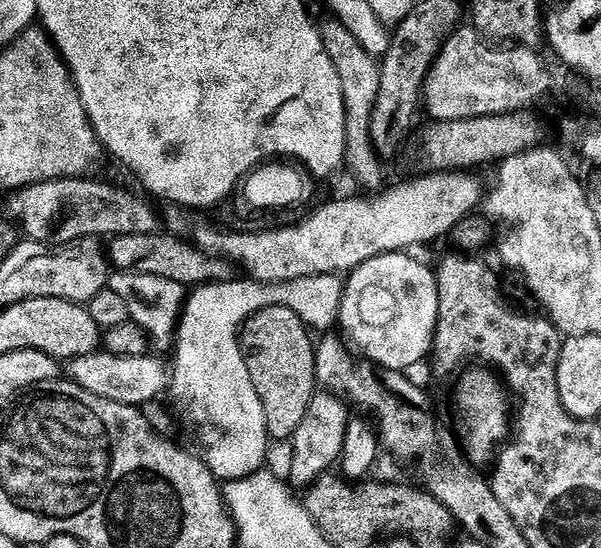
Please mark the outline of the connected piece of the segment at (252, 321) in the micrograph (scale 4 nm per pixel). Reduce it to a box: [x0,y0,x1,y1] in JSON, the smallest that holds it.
[241,307,317,442]

